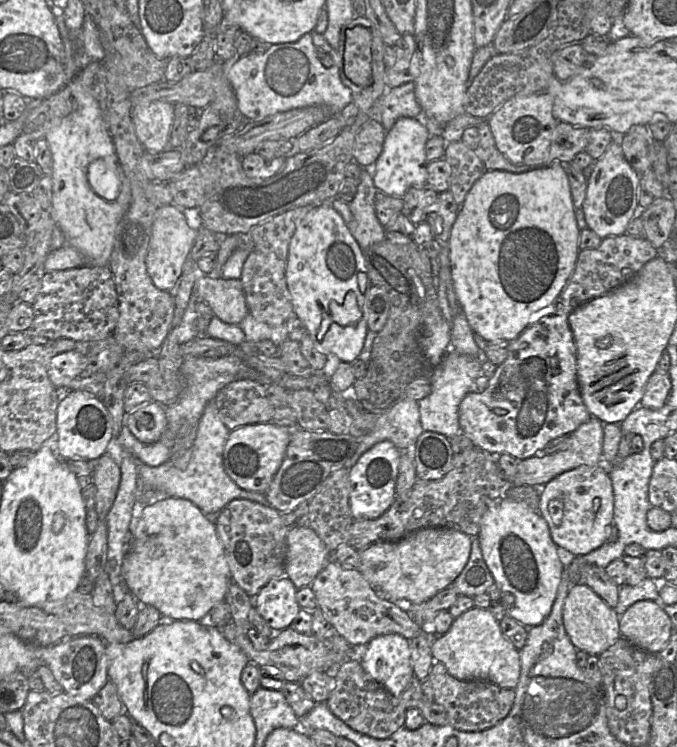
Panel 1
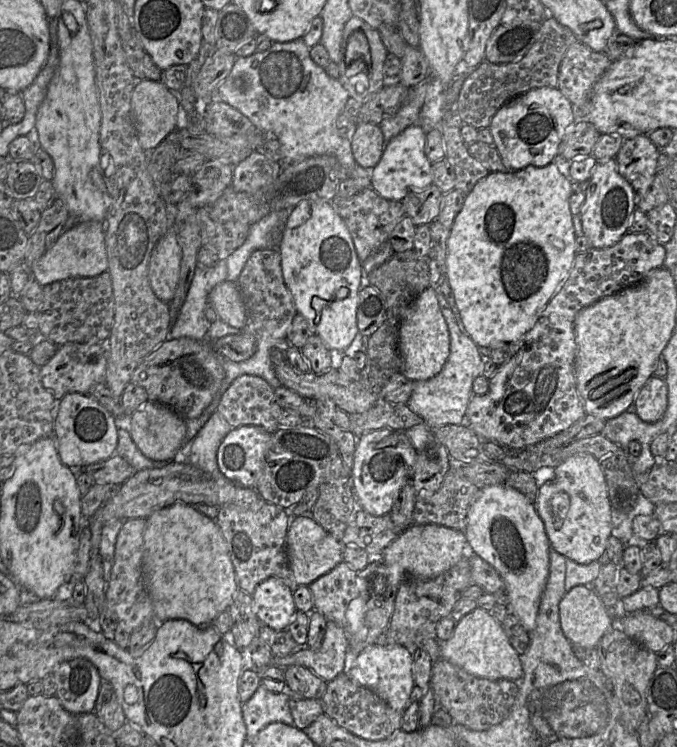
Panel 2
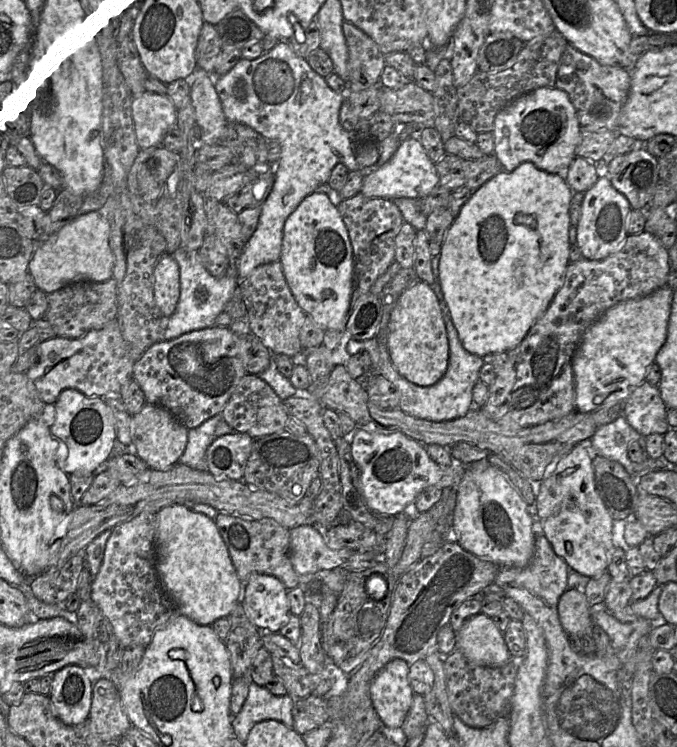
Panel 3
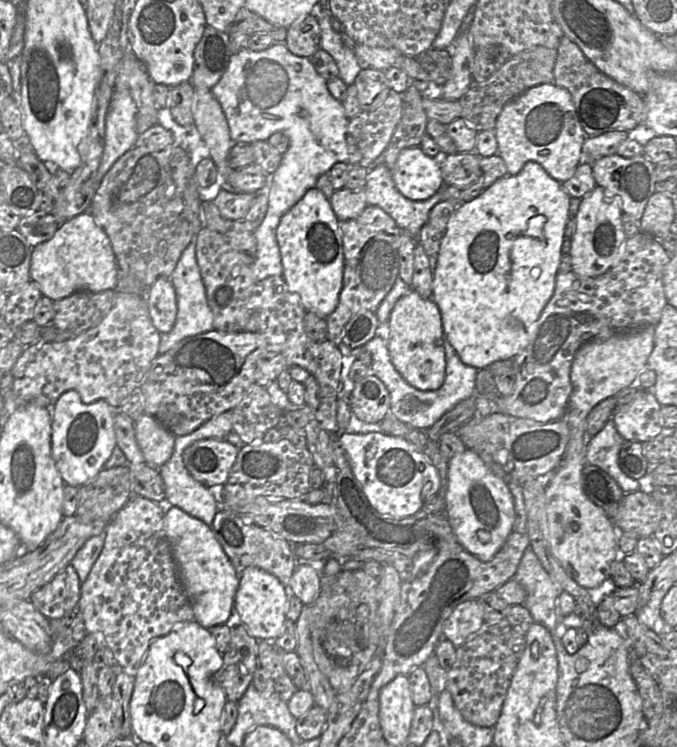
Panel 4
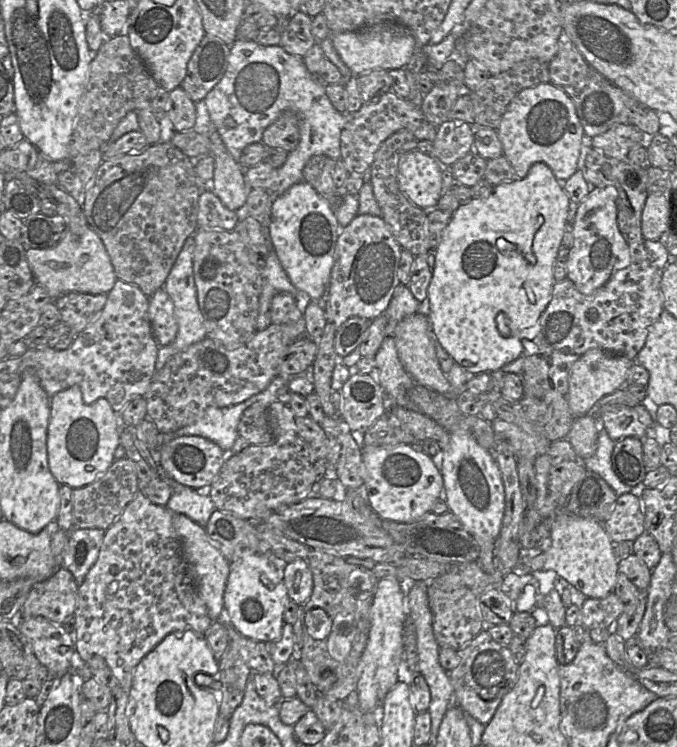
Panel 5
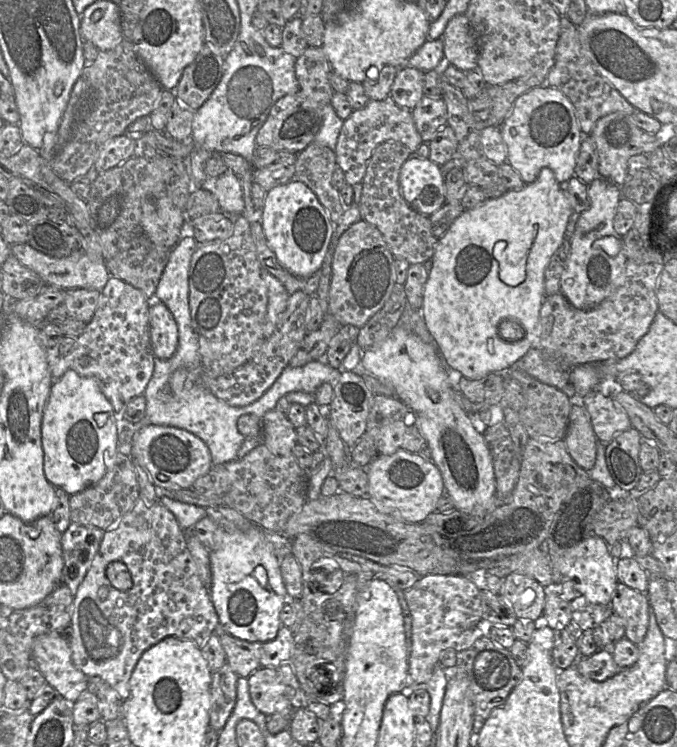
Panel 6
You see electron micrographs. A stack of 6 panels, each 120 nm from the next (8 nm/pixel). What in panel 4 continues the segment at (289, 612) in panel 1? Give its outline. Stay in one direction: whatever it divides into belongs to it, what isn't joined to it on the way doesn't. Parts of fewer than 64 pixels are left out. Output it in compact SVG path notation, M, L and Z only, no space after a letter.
M247 567L239 577L234 608L250 635L258 640L275 641L284 628L290 593L273 574L258 567Z

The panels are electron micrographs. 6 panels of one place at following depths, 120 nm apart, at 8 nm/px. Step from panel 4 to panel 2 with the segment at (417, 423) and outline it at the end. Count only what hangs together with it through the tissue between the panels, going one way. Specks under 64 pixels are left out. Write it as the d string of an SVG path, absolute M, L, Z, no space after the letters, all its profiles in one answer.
M455 319L448 321L447 326L450 336L450 354L443 369L429 380L413 381L412 394L406 404L430 429L464 424L468 404L474 395L473 381L482 375L484 369L484 359L479 352L479 347L469 335L460 329Z

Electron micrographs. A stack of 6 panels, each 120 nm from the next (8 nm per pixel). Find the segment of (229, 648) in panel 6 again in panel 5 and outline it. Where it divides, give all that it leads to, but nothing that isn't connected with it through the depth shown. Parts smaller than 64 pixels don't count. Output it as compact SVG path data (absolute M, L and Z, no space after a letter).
M226 627L229 638L232 642L240 645L240 653L252 673L272 673L275 674L278 666L273 661L268 644L261 641L246 638L242 636L235 627Z

